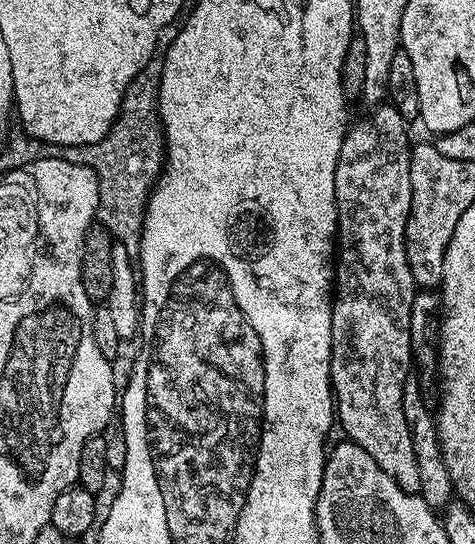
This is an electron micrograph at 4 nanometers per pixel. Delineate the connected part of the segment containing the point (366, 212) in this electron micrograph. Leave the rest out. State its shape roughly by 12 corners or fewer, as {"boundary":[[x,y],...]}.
{"boundary":[[408,122],[352,124],[335,168],[337,421],[406,493]]}

